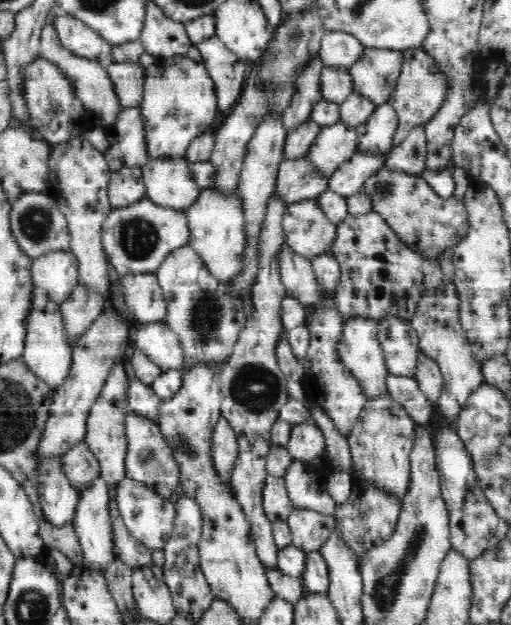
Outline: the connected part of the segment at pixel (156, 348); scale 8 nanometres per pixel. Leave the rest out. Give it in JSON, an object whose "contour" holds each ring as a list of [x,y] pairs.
{"contour":[[[162,323],[142,324],[136,332],[136,349],[164,371],[182,370],[184,356],[178,335]]]}

